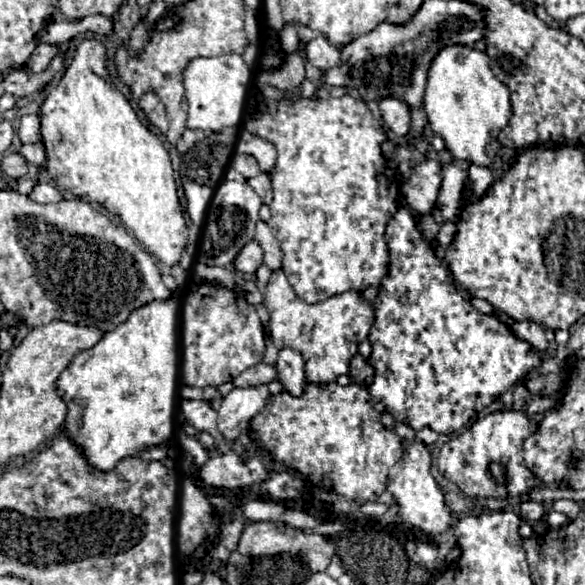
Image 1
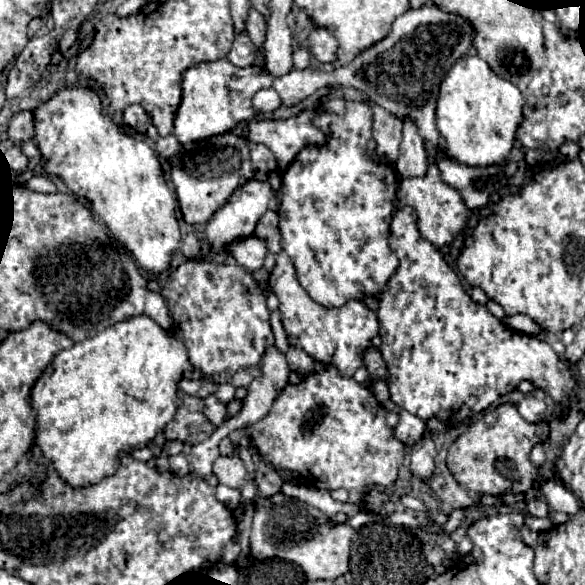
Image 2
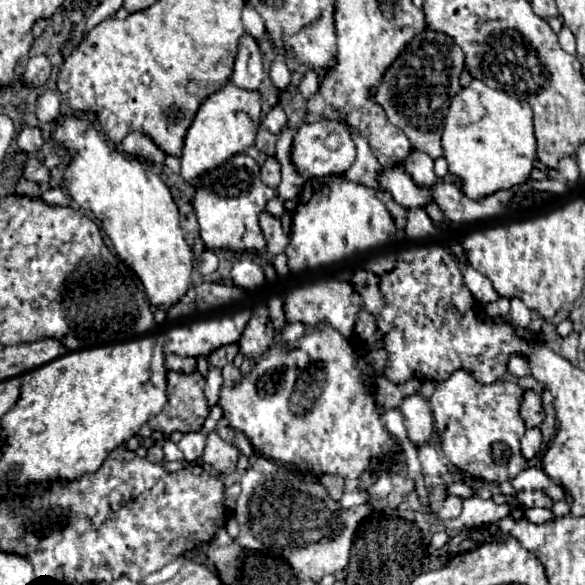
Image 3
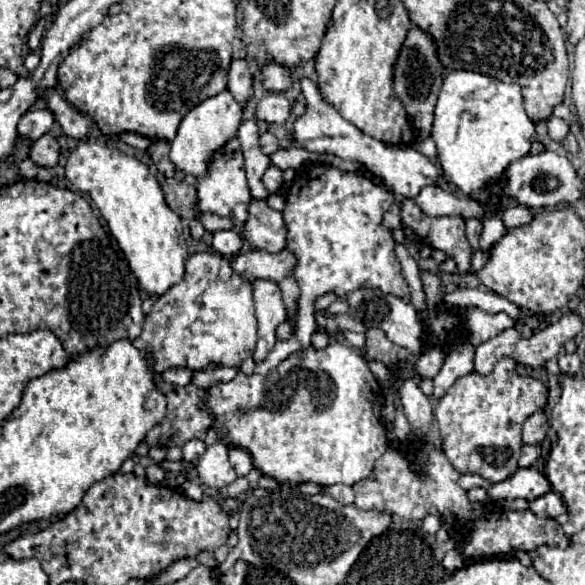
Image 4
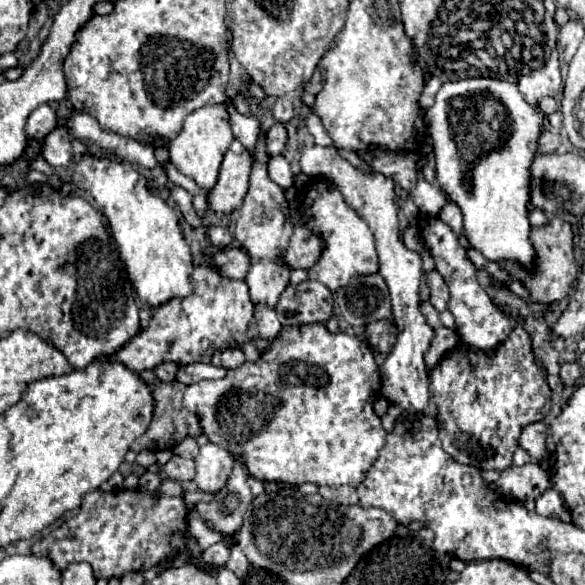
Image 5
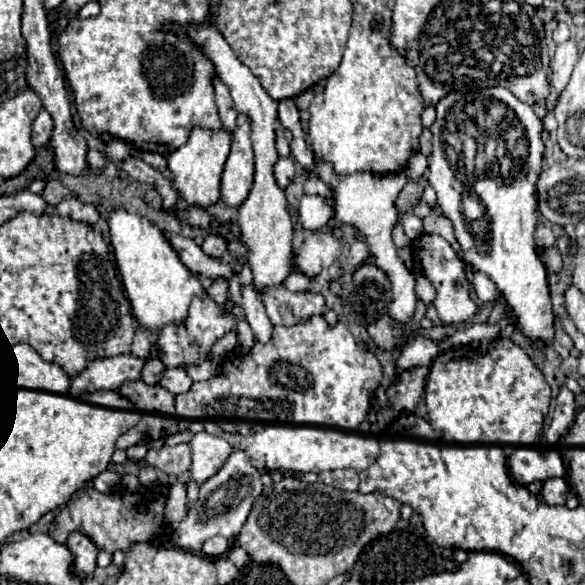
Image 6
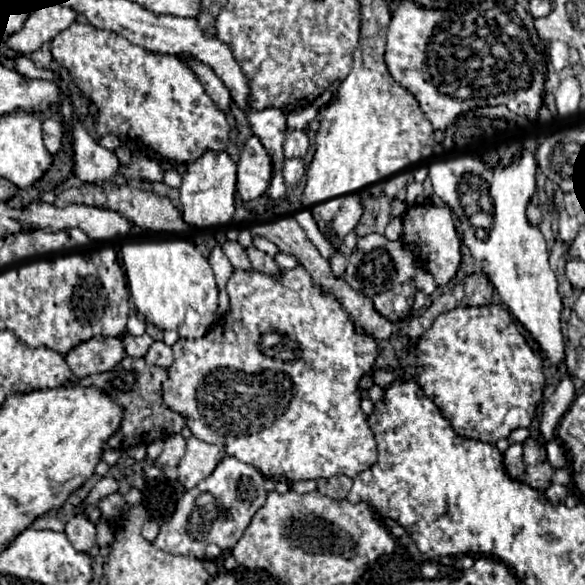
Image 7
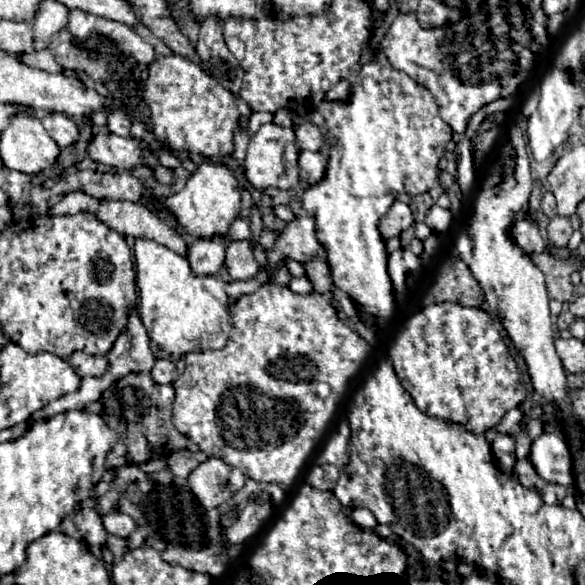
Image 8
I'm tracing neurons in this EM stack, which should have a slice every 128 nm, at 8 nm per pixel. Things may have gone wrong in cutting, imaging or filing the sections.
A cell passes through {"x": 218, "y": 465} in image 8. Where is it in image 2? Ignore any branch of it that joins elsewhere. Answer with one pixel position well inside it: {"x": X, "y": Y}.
{"x": 231, "y": 471}

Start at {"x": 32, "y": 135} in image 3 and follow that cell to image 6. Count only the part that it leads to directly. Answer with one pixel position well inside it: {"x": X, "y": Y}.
{"x": 42, "y": 131}

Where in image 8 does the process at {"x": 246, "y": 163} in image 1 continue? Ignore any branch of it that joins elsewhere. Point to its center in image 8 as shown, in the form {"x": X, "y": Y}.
{"x": 309, "y": 136}

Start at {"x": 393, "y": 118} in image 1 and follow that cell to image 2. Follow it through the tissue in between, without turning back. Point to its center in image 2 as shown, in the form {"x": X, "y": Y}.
{"x": 414, "y": 162}

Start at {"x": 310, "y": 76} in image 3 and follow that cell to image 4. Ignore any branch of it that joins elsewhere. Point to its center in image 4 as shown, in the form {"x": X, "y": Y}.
{"x": 322, "y": 130}

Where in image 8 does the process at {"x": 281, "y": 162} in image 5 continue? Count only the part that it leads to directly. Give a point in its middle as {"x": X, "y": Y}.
{"x": 313, "y": 164}

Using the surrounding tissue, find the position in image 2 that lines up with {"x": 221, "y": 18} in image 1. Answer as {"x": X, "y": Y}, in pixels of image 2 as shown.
{"x": 206, "y": 16}

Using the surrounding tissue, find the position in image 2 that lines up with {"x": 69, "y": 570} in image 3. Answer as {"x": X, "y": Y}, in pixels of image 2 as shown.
{"x": 75, "y": 584}

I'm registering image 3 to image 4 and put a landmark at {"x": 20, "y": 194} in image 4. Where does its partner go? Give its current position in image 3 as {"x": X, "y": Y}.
{"x": 26, "y": 210}

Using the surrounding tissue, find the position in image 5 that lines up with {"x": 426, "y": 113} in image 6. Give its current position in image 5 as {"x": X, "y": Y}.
{"x": 427, "y": 106}

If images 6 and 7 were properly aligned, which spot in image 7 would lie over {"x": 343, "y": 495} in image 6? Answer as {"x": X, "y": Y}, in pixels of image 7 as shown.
{"x": 339, "y": 505}

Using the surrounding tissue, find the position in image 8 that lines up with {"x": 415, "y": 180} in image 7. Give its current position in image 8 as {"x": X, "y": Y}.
{"x": 443, "y": 211}

